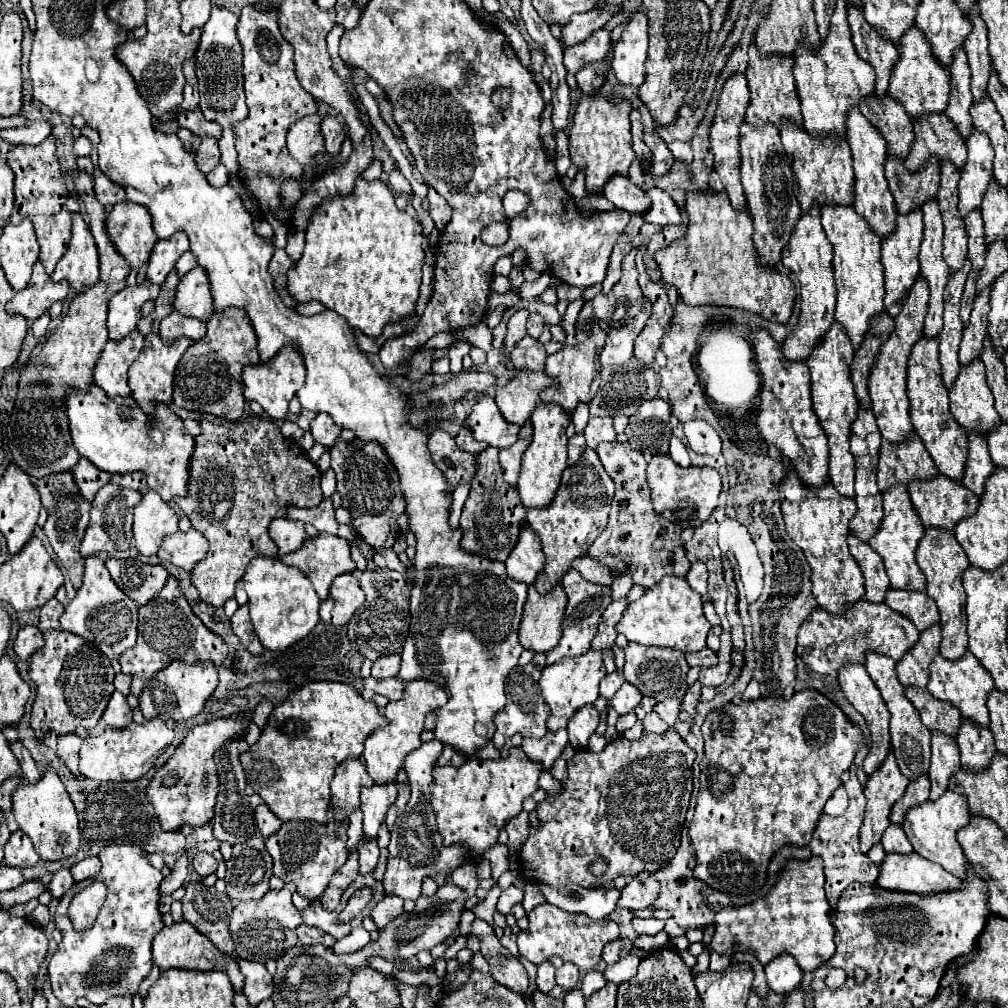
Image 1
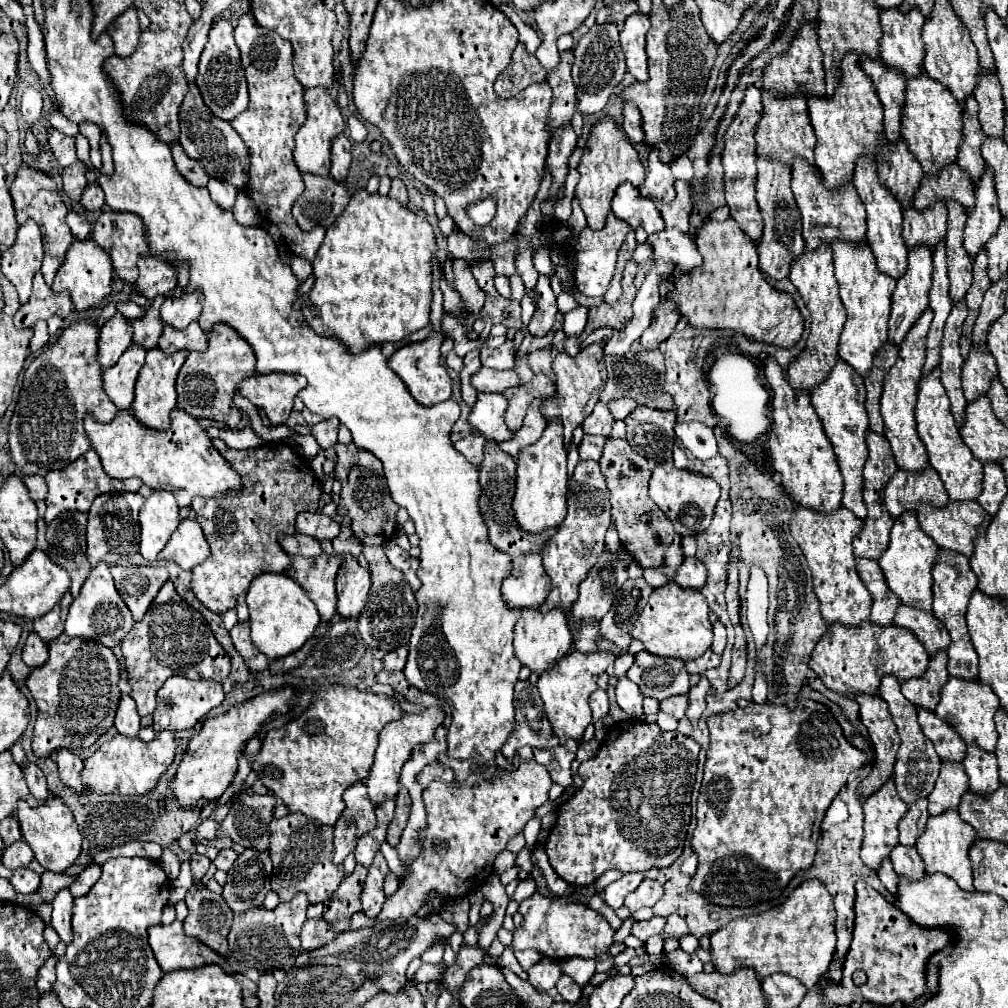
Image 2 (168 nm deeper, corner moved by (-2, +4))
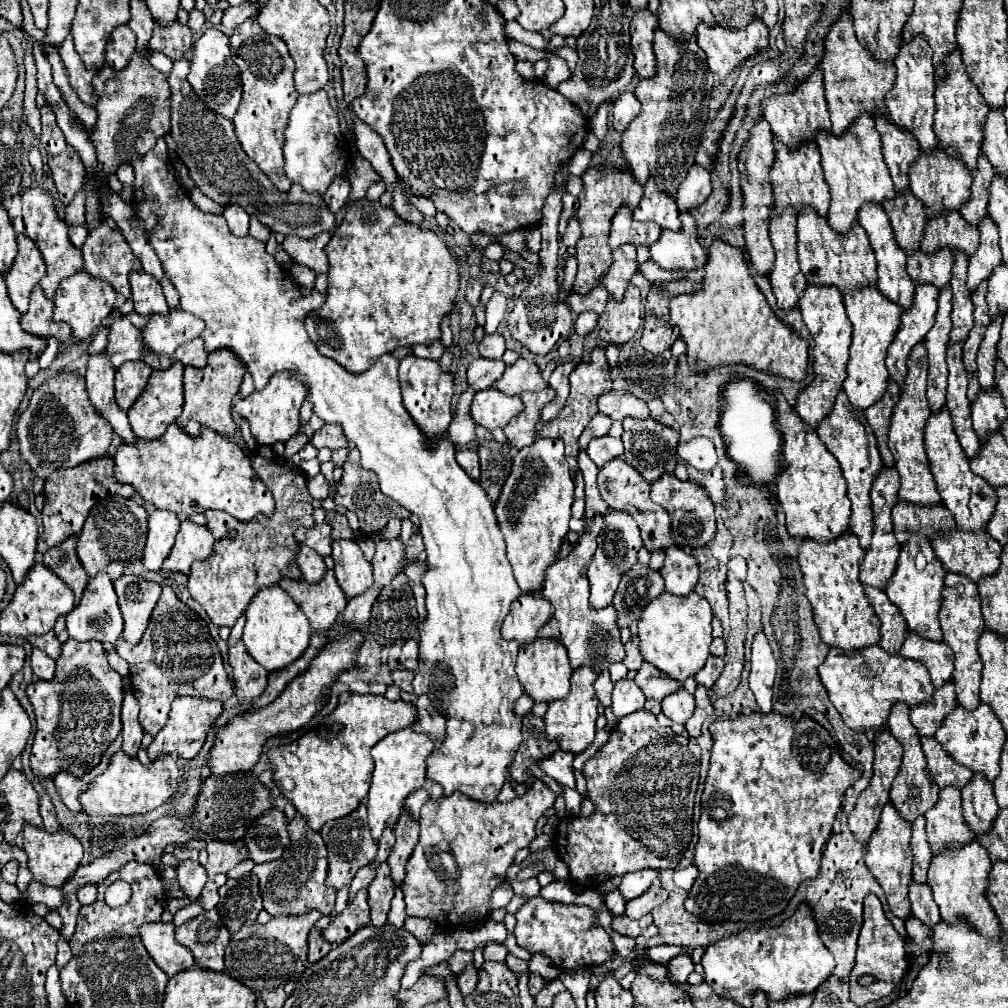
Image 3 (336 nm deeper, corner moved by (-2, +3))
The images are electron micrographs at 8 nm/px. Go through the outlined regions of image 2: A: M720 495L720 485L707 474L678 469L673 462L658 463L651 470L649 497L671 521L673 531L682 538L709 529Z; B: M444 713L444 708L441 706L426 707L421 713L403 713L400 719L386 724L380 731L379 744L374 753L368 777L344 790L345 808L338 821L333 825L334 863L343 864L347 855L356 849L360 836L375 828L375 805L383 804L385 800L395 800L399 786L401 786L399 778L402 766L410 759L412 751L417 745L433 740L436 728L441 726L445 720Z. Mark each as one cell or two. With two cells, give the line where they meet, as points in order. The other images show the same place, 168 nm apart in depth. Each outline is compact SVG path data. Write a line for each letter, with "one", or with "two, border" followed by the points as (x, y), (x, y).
A: one
B: two, border (364, 780), (368, 798), (374, 806)

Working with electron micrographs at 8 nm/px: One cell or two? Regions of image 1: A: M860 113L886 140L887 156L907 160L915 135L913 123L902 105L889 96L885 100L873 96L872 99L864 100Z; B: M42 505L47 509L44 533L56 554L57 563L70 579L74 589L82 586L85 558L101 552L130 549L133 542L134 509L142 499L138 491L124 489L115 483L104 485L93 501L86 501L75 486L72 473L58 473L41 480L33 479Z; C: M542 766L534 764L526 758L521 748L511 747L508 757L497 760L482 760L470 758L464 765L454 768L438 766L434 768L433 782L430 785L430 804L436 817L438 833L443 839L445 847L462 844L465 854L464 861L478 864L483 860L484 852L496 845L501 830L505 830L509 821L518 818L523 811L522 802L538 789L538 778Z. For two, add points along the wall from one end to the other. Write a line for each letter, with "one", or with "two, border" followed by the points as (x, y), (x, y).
A: one
B: two, border (91, 502), (87, 527), (79, 546), (79, 552), (84, 558)
C: one

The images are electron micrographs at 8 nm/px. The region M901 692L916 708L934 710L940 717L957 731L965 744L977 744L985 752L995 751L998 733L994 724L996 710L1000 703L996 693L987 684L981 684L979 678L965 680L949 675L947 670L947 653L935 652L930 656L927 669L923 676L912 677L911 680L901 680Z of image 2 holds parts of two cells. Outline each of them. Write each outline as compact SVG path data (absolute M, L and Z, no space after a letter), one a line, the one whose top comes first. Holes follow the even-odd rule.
M935 652L930 656L927 669L923 676L912 677L911 680L901 680L901 692L916 708L934 710L939 704L939 692L948 680L947 653Z
M949 675L939 692L939 704L934 713L957 731L965 744L977 744L985 752L995 751L998 733L994 724L996 710L1000 703L996 693L987 684L981 684L979 678L965 680L960 677Z

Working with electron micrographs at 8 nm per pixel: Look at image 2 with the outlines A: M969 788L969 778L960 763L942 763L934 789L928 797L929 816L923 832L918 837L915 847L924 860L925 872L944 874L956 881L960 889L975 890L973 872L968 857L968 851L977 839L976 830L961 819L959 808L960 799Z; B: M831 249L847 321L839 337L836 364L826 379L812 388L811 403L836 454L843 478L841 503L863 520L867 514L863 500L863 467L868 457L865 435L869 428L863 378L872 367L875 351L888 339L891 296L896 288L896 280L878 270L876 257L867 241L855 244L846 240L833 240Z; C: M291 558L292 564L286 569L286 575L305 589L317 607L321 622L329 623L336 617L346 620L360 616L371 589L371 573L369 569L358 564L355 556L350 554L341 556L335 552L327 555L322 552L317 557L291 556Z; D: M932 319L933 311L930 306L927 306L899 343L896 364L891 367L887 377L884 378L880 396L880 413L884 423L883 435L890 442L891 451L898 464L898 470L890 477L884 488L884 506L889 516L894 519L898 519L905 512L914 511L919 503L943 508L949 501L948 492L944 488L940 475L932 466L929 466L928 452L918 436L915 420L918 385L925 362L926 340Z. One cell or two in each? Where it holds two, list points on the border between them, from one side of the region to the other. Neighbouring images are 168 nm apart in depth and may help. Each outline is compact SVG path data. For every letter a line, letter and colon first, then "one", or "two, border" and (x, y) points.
A: two, border (956, 809), (947, 809), (929, 816)
B: two, border (838, 354), (850, 365), (863, 377)
C: two, border (342, 556), (334, 580), (336, 616)
D: two, border (928, 467), (918, 471), (898, 468)

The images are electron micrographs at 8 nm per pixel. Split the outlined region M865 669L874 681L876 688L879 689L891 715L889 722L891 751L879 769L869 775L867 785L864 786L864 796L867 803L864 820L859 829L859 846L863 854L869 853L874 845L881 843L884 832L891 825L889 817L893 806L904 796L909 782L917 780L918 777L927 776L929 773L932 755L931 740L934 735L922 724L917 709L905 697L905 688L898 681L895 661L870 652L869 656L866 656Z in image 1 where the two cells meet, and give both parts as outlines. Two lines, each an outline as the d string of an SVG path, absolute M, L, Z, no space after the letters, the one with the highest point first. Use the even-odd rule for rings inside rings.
M870 652L866 656L865 669L879 689L883 701L891 715L889 730L891 736L891 750L899 767L899 772L908 782L917 780L918 777L927 776L930 768L932 755L931 740L934 733L931 733L922 721L919 720L919 713L914 705L905 697L904 686L898 681L896 672L896 662L885 656Z
M893 750L876 772L869 775L864 786L866 806L864 820L859 829L859 846L863 854L869 853L891 825L890 813L898 800L904 796L909 782L899 772Z

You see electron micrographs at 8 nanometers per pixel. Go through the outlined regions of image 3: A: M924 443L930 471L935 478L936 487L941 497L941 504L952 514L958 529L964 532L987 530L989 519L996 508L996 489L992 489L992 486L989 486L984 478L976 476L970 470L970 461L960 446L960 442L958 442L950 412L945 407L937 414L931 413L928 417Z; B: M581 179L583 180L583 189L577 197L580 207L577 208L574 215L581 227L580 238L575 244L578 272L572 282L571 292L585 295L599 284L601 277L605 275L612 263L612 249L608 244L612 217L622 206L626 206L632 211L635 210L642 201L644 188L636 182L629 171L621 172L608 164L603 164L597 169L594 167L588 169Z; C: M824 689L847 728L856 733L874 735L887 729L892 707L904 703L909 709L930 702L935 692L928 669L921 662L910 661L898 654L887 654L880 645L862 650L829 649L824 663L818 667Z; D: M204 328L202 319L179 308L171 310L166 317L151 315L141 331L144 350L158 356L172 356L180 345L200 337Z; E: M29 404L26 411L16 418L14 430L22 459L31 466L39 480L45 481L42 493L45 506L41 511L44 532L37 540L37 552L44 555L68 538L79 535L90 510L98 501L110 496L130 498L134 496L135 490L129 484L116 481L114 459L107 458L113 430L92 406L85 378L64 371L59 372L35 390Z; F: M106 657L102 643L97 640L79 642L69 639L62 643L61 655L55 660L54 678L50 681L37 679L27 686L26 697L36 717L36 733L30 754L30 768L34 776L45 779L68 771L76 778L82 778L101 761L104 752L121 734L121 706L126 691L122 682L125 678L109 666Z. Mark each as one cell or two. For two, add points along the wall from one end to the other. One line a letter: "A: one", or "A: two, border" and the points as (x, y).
A: one
B: one
C: one
D: one
E: two, border (106, 457), (97, 457), (89, 461), (83, 461), (78, 465), (57, 469), (45, 480)
F: one

